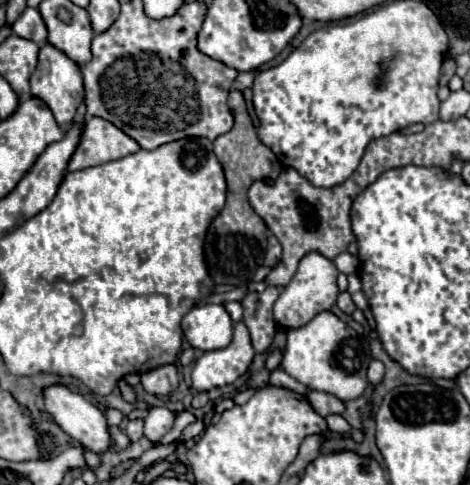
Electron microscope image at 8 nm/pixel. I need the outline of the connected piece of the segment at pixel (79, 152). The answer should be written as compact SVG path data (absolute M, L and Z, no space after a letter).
M86 117L82 141L70 159L68 171L94 167L136 153L140 145L102 117Z

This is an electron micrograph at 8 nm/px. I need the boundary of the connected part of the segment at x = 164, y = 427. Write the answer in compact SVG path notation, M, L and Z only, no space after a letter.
M152 407L144 419L144 437L152 443L158 443L172 427L174 413L166 407Z

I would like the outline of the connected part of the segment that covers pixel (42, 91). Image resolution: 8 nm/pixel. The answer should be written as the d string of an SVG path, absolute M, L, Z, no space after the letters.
M50 43L42 45L40 47L40 55L38 55L36 71L30 77L30 95L42 99L48 105L48 109L52 111L56 123L62 129L66 129L72 123L76 109L84 101L84 85L82 85L80 67L72 59L68 59L62 51L52 47Z

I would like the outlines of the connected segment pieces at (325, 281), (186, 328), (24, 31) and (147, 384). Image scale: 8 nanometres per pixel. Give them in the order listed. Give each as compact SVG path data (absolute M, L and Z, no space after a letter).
M308 253L304 261L300 261L296 275L292 281L282 289L280 297L274 303L274 321L280 329L296 329L306 325L314 315L328 311L338 297L338 285L336 285L338 269L332 261L326 257L320 257L318 253Z
M208 303L184 315L182 331L194 349L224 349L232 341L232 319L224 305Z
M26 7L26 9L24 9L24 13L22 13L22 15L16 19L16 23L12 25L12 31L14 31L18 37L36 41L38 45L46 43L46 35L48 35L40 11L38 11L38 9L32 9L32 7Z
M164 365L140 375L140 383L146 393L168 395L178 387L178 371L174 365Z

